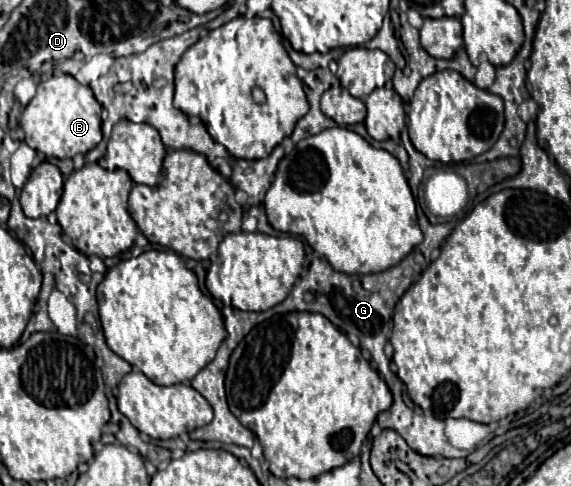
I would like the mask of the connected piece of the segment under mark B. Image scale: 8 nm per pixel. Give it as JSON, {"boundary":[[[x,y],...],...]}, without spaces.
{"boundary":[[[58,74],[38,84],[36,96],[22,112],[20,126],[24,130],[26,144],[36,152],[46,154],[46,158],[74,158],[76,154],[86,154],[100,144],[100,112],[102,106],[88,86],[80,84],[70,74]]]}

